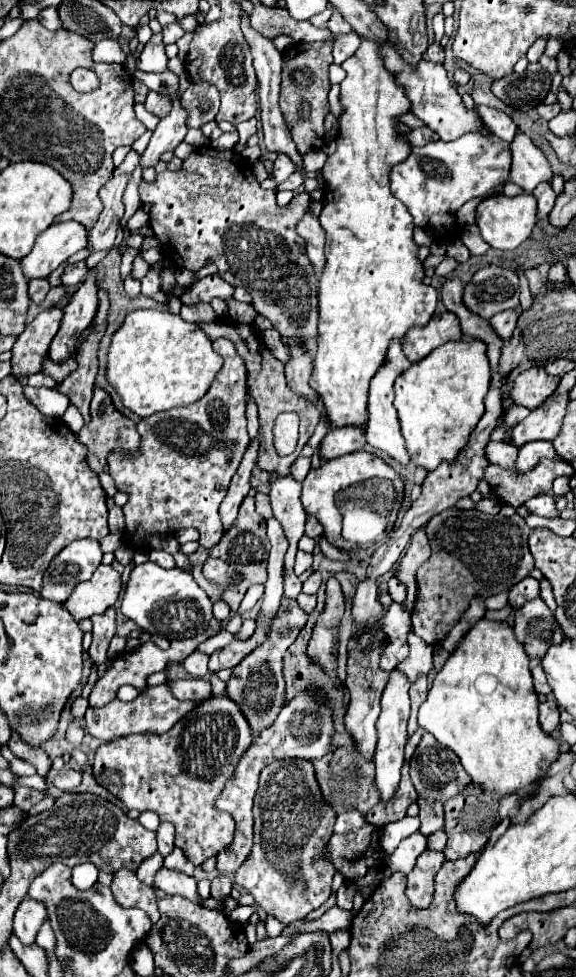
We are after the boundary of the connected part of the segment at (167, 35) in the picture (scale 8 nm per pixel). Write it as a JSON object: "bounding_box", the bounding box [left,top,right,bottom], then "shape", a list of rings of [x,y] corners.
{"bounding_box":[162,23,184,43],"shape":[[[170,23],[170,25],[164,25],[162,35],[164,35],[164,43],[176,43],[184,35],[184,31],[180,23]]]}

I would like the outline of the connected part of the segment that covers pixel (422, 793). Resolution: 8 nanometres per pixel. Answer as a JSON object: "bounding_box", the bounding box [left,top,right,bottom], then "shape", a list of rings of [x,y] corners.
{"bounding_box":[410,733,470,837],"shape":[[[430,733],[422,735],[422,741],[418,743],[412,759],[410,759],[410,779],[414,783],[414,789],[418,791],[418,805],[420,805],[420,831],[428,837],[438,829],[444,829],[444,803],[458,795],[468,783],[470,777],[460,765],[460,759],[454,751],[440,745]]]}

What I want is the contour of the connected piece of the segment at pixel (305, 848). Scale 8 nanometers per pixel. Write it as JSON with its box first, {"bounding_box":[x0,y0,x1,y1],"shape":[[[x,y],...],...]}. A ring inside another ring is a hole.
{"bounding_box":[234,759,336,923],"shape":[[[278,759],[266,765],[260,773],[260,787],[254,797],[254,845],[250,857],[236,869],[234,881],[246,889],[260,909],[276,917],[282,923],[294,923],[304,919],[310,911],[318,909],[330,897],[334,867],[328,861],[320,861],[318,855],[326,849],[326,841],[332,835],[336,813],[328,801],[324,801],[322,791],[318,791],[318,781],[314,765],[304,759]]]}

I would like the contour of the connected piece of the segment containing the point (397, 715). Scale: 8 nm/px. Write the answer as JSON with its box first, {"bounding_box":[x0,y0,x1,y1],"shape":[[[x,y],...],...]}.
{"bounding_box":[374,673,410,801],"shape":[[[392,673],[390,679],[388,679],[388,685],[382,693],[382,713],[380,713],[378,723],[376,723],[378,745],[376,745],[376,753],[374,753],[376,787],[380,791],[382,801],[388,801],[390,797],[394,797],[396,787],[400,783],[400,769],[402,769],[402,763],[404,763],[404,745],[406,745],[406,739],[408,739],[408,731],[406,731],[406,723],[408,723],[408,715],[410,715],[408,689],[410,689],[408,677],[400,675],[400,673]]]}

